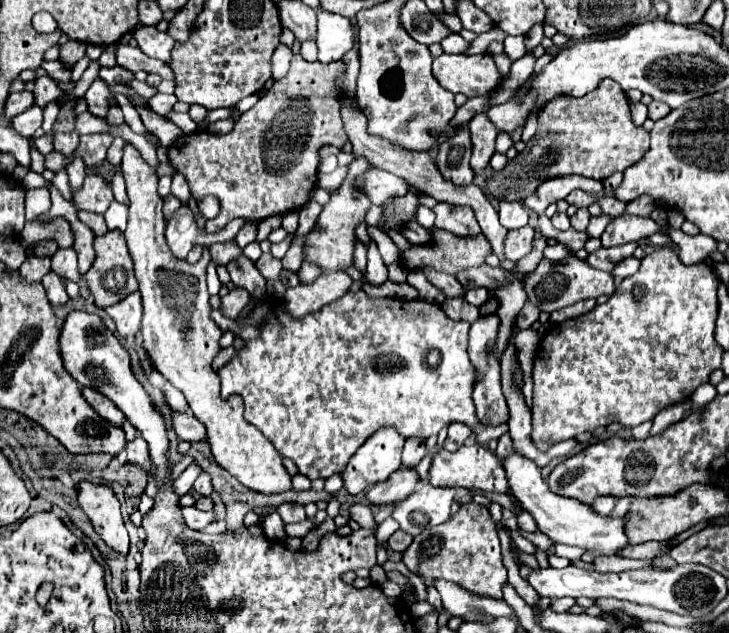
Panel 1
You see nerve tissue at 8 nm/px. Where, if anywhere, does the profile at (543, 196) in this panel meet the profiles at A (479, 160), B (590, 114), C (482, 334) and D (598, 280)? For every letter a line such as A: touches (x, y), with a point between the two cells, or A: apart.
A: apart
B: touches (561, 176)
C: apart
D: apart

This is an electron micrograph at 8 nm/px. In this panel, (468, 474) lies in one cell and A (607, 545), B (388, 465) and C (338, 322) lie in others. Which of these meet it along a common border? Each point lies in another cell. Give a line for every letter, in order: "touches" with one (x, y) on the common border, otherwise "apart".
A: touches (505, 474)
B: apart
C: touches (478, 442)

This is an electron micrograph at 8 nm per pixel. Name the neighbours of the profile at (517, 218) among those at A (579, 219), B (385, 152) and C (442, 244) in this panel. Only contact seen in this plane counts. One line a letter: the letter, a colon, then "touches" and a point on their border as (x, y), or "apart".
A: apart
B: touches (500, 221)
C: apart

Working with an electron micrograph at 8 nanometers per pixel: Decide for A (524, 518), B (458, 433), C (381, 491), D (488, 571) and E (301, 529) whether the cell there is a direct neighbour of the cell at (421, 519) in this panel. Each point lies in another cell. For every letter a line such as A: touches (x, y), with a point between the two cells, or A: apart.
A: apart
B: apart
C: touches (404, 498)
D: touches (444, 522)
E: apart

